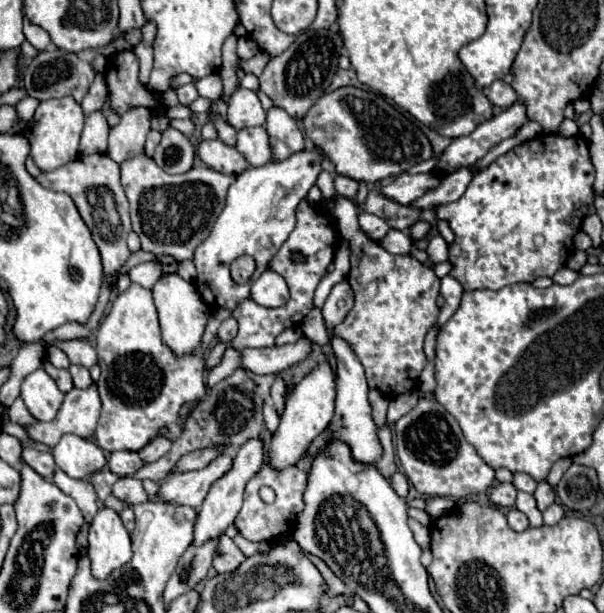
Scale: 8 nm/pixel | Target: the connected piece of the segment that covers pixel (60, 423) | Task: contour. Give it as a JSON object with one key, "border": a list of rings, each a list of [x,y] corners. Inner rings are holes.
{"border":[[[96,383],[86,389],[72,389],[66,393],[64,403],[58,415],[48,423],[36,423],[28,427],[28,433],[34,441],[56,447],[64,433],[74,433],[78,437],[90,439],[94,435],[98,417],[100,417],[100,395],[96,391]]]}

